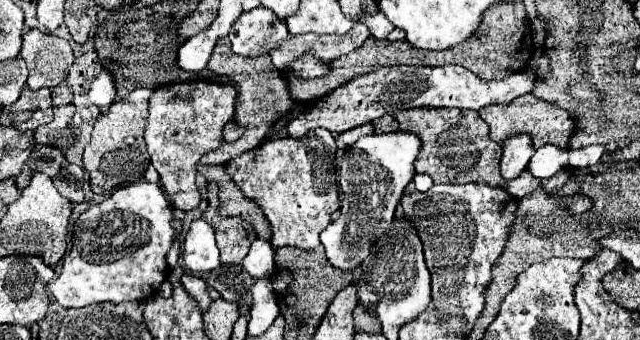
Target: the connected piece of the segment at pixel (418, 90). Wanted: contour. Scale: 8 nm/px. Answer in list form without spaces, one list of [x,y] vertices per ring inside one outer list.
[[[381,66],[373,72],[367,72],[365,76],[359,76],[357,80],[345,82],[345,86],[335,88],[333,92],[313,100],[305,102],[305,112],[301,112],[297,118],[287,122],[287,132],[293,138],[301,138],[309,130],[315,128],[327,128],[329,132],[347,132],[351,128],[357,128],[361,124],[373,122],[385,114],[395,114],[399,110],[407,108],[467,108],[467,110],[481,110],[489,104],[509,104],[513,98],[527,94],[533,90],[535,74],[531,76],[527,72],[513,74],[503,80],[491,80],[485,82],[477,78],[471,70],[463,66]]]

